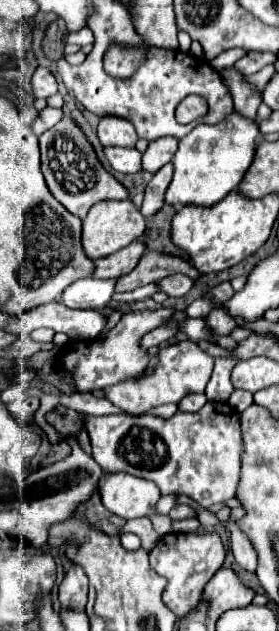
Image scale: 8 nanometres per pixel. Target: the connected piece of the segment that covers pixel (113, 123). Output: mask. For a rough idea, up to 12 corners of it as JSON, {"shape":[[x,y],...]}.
{"shape":[[101,116],[97,126],[103,146],[133,148],[137,132],[129,120]]}

